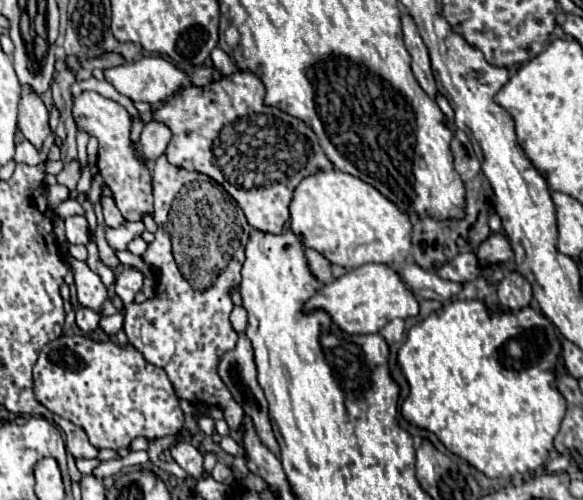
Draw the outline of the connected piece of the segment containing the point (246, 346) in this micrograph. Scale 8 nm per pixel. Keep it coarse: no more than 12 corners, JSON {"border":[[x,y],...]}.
{"border":[[245,332],[217,368],[261,442],[279,456]]}

